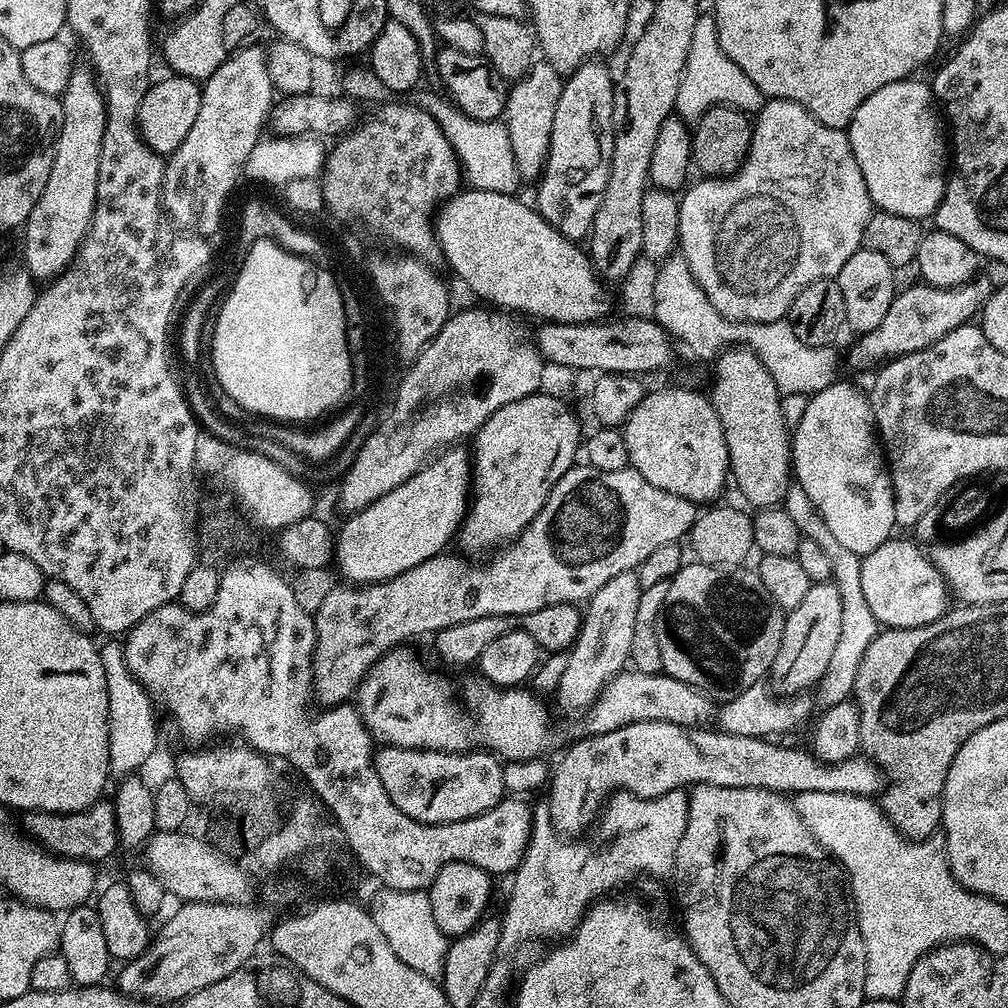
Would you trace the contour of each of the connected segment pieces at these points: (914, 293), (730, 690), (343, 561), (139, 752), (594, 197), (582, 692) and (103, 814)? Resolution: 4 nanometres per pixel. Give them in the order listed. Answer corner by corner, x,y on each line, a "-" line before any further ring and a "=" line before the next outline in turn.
985,274
977,275
971,284
957,288
931,288
923,282
916,282
913,288
901,291
894,299
886,318
874,330
863,333
852,348
852,356
860,364
876,364
889,358
905,356
923,348
929,348
941,340
950,330
969,323
984,307
994,291
994,283
=
699,562
685,563
676,571
676,575
668,581
666,602
660,611
660,621
656,623
656,629
658,630
658,646
662,649
663,673
665,676
678,678
678,682
686,682
691,688
697,688
698,691
705,692
709,700
713,702
723,702
738,698
738,694
750,690
750,686
761,683
761,681
771,673
774,658
778,658
778,646
782,646
785,615
785,609
778,607
774,602
774,598
770,598
766,586
762,586
762,578
751,567
737,566
734,568
715,568
709,564
701,564
=
449,446
439,454
432,457
424,467
402,486
390,490
390,494
382,494
370,506
361,512
351,513
348,520
341,526
340,532
334,536
334,564
340,567
345,581
353,585
377,584
379,580
390,578
426,562
432,556
441,555
448,543
453,543
454,537
459,533
465,516
470,511
470,487
472,481
472,456
464,446
=
101,643
99,649
108,687
108,766
115,775
117,772
117,777
124,778
139,773
139,768
156,752
157,709
146,689
130,674
124,661
123,643
=
599,59
588,60
562,83
558,110
554,110
554,130
550,130
550,150
543,173
535,185
535,207
568,240
583,241
591,233
594,214
604,201
610,162
614,154
614,76
=
635,571
623,572
610,578
610,582
602,586
602,590
598,590
586,601
580,632
569,651
566,670
563,671
560,685
554,693
557,706
566,715
572,716
575,712
587,713
592,703
600,697
600,691
619,672
625,671
629,663
630,641
634,639
634,617
638,615
641,591
639,575
=
101,798
81,812
38,812
23,813
22,828
41,848
54,856
66,856
69,860
101,862
120,844
120,831
116,825
116,805

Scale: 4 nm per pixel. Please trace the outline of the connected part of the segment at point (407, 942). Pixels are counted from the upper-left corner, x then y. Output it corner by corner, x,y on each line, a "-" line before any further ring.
379,887
372,898
369,911
372,913
378,930
385,935
386,940
394,949
394,954
427,977
437,979
444,973
446,954
450,943
449,937
438,930
434,920
427,891
399,891
396,888

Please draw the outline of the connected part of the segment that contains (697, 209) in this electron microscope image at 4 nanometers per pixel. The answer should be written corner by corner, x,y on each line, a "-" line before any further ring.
769,99
764,107
755,113
752,126
752,145
748,147
748,157
733,176
700,178
697,181
692,189
689,187
683,193
685,196
679,197
678,230
680,239
678,250
686,258
690,270
694,274
698,286
702,286
706,298
710,298
710,302
714,302
716,309
727,320
748,320
752,324
757,324
758,322
774,322
785,319
788,311
792,309
794,298
798,298
798,294
802,294
802,290
806,290
806,286
810,286
810,282
831,280
836,277
842,270
842,266
846,266
846,258
850,258
850,254
854,254
862,247
866,222
874,211
872,199
866,190
866,178
862,178
862,170
858,170
858,158
854,158
854,150
848,141
847,131
842,128
831,128
818,122
818,118
814,118
814,114
810,114
802,106
798,106
798,102
789,100

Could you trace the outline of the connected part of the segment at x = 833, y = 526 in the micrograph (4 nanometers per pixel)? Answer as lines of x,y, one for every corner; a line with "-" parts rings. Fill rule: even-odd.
837,382
829,386
826,390
816,393
809,399
806,406
806,414
802,414
802,422
794,425
792,437
792,471
794,473
795,483
802,486
802,490
806,490
806,495
814,502
814,506
818,510
818,514
822,514
822,522
826,522
826,526
830,526
830,530
834,534
834,538
838,538
838,542
842,542
842,546
846,546
846,550
854,550
854,554
861,558
870,555
874,550
878,550
878,546
882,546
882,542
886,542
893,535
892,528
897,527
894,518
894,494
892,493
892,475
888,472
888,465
883,447
878,435
876,427
876,419
872,413
872,402
867,395
864,396
852,384
843,384

